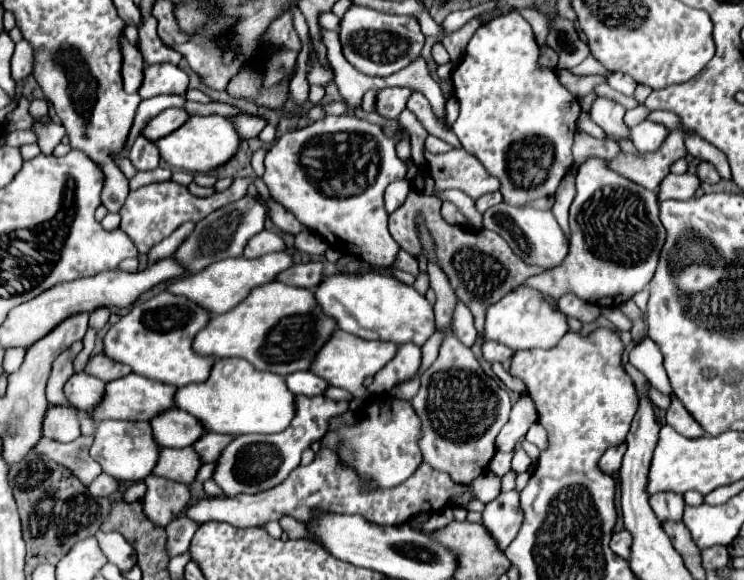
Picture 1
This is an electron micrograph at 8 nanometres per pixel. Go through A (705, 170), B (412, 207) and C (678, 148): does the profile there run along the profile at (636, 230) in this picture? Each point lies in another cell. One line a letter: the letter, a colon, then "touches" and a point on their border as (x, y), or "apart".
A: apart
B: touches (532, 276)
C: touches (630, 178)

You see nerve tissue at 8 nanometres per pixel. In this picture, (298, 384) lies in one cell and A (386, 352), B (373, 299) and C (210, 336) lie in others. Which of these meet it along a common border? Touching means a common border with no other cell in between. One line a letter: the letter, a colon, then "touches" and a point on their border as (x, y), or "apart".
A: touches (319, 376)
B: apart
C: touches (295, 371)

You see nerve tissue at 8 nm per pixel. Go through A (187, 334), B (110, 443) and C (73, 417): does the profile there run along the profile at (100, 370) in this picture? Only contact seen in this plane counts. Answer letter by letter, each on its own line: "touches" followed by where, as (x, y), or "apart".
A: touches (117, 362)
B: apart
C: apart

